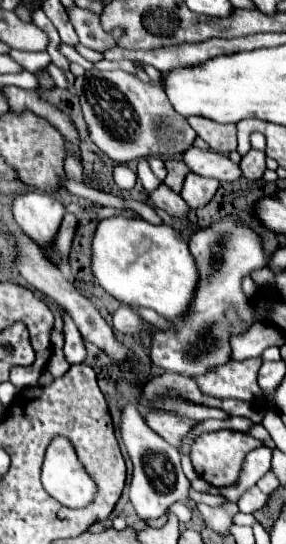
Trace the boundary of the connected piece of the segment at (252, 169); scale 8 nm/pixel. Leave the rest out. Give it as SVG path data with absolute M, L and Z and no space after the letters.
M251 149L251 151L241 159L239 167L241 167L245 179L249 179L249 181L261 179L261 177L263 177L263 171L265 171L265 153Z

